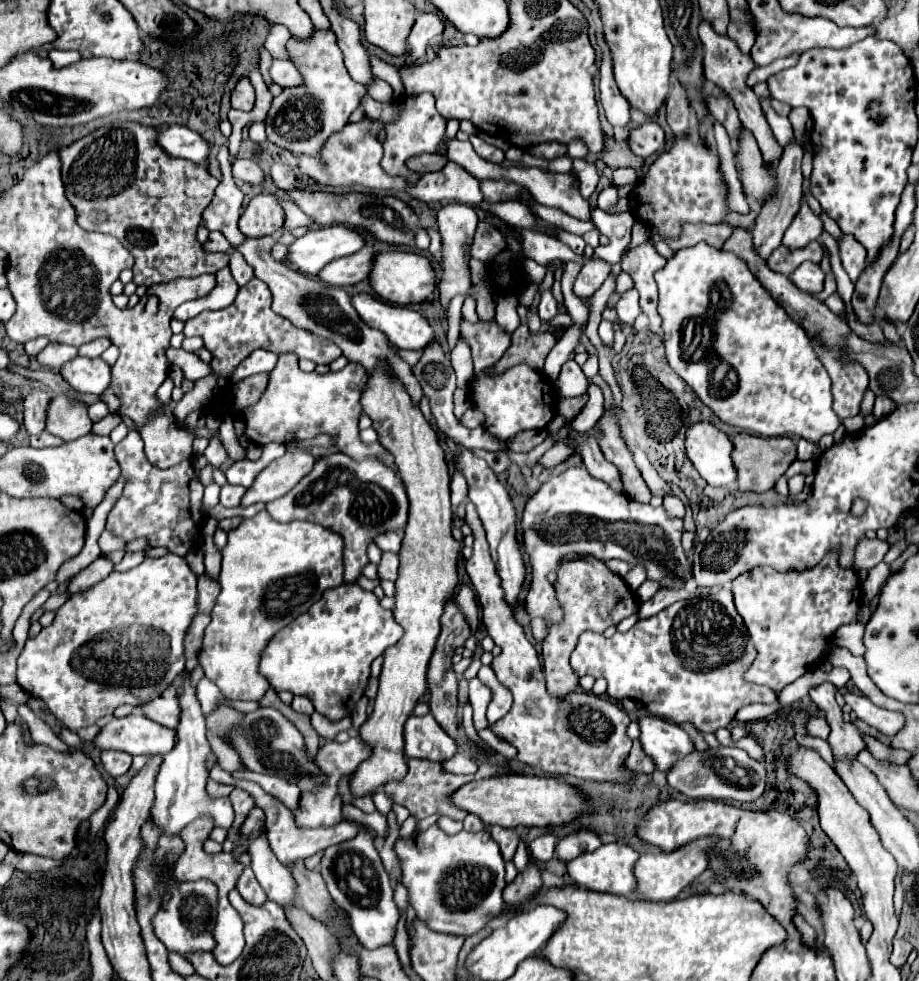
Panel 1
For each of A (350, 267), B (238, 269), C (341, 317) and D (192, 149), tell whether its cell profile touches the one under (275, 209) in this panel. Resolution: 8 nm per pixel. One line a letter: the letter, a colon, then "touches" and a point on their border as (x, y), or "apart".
A: apart
B: apart
C: touches (259, 237)
D: apart

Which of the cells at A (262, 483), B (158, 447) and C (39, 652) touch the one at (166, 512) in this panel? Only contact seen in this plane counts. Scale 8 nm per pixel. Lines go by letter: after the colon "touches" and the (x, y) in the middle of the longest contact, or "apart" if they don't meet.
A: apart
B: touches (147, 458)
C: touches (175, 554)

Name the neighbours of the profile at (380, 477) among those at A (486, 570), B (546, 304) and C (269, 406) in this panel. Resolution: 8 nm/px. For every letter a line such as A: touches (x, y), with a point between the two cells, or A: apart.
A: apart
B: apart
C: touches (364, 457)

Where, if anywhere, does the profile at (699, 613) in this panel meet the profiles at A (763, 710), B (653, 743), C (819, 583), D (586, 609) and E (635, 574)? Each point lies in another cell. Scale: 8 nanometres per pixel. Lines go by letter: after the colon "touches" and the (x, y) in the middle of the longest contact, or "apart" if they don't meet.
A: touches (754, 703)
B: touches (666, 719)
C: touches (755, 649)
D: touches (575, 648)
E: apart

